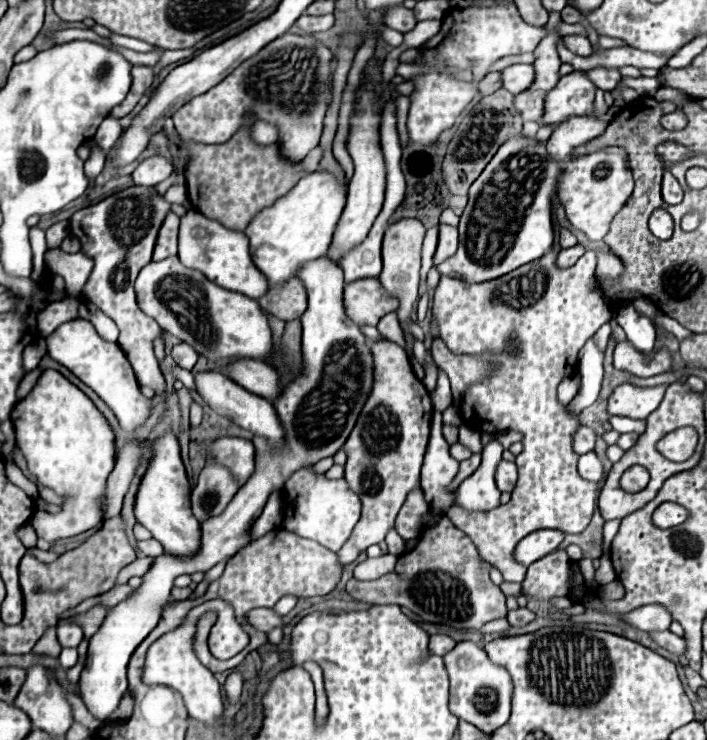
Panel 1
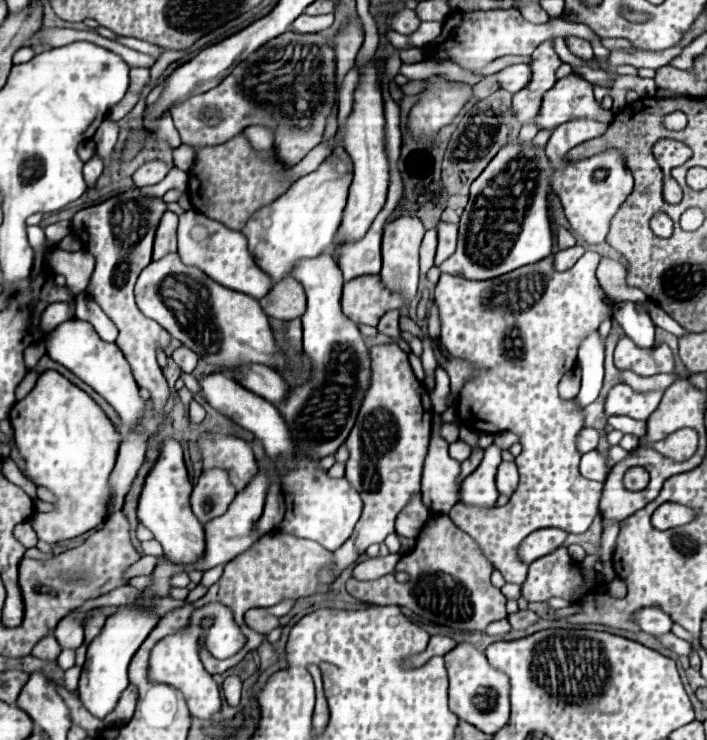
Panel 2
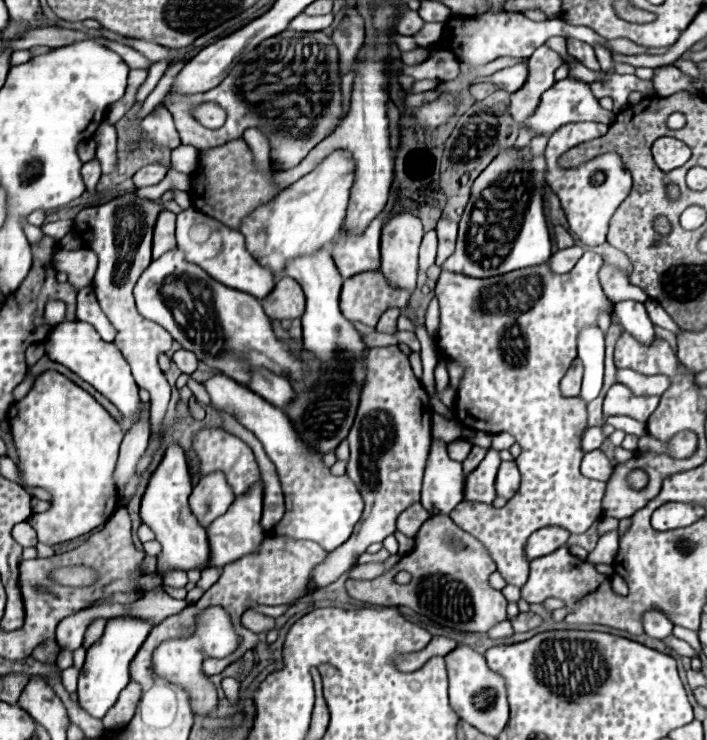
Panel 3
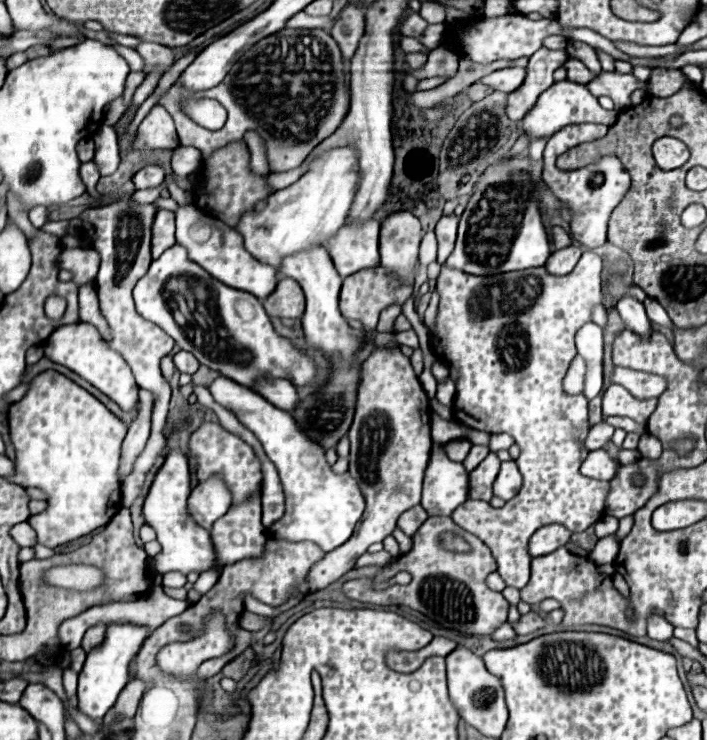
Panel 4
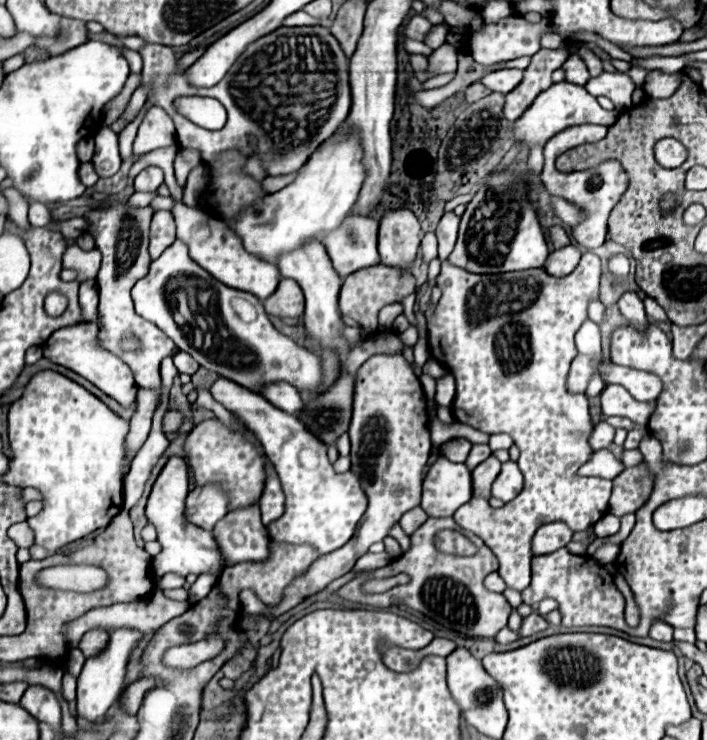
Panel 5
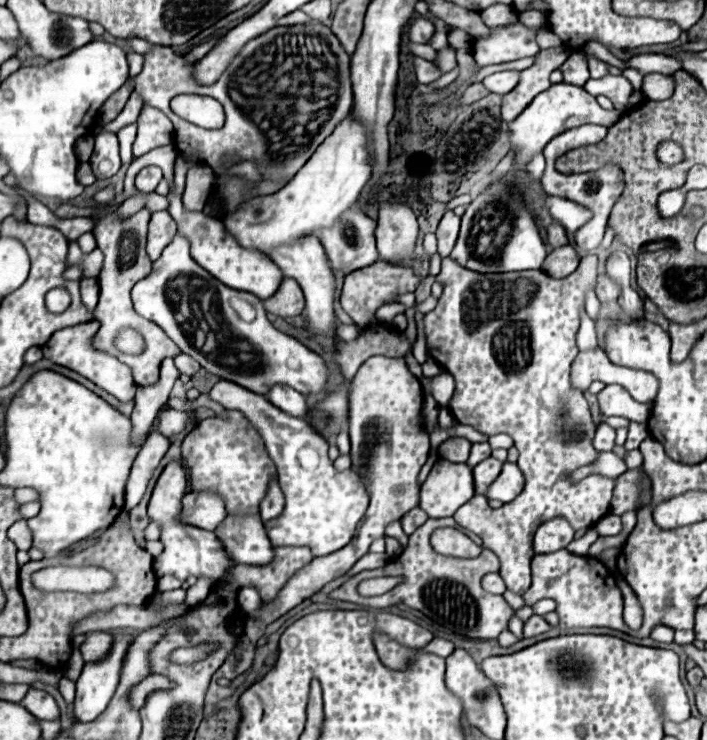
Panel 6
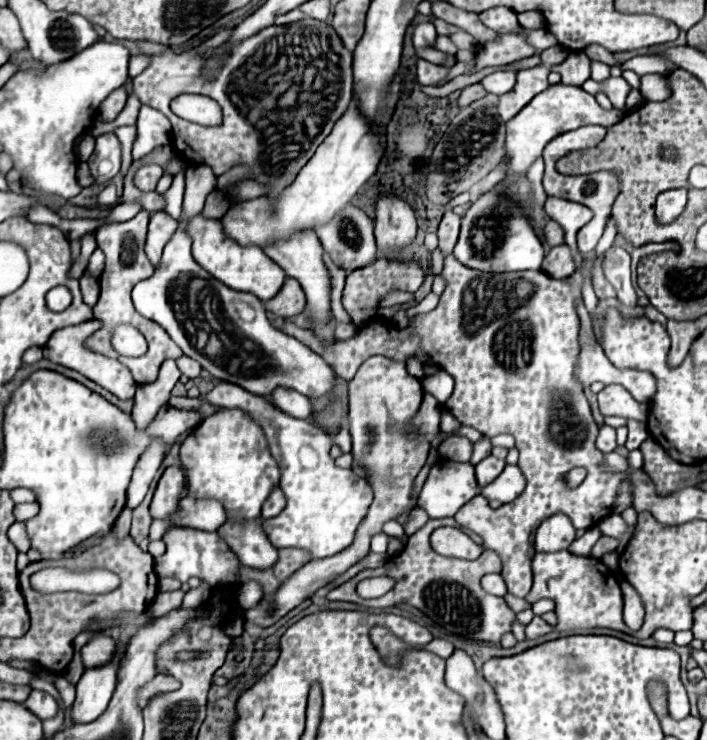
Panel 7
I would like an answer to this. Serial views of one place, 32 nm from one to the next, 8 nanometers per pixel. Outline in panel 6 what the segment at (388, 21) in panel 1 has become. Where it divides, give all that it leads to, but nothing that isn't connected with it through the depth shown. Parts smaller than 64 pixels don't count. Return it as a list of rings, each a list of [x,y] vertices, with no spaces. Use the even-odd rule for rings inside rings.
[[[414,20],[410,24],[410,40],[414,44],[428,44],[434,36],[434,24],[430,20]]]

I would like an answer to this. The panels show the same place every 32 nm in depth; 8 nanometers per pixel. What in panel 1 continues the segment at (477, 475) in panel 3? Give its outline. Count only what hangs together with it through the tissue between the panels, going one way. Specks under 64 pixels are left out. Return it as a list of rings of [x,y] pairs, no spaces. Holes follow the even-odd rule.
[[[496,440],[484,446],[478,472],[474,472],[474,476],[468,476],[458,486],[454,504],[466,510],[492,510],[500,506],[500,490],[494,484],[494,472],[502,460],[502,450],[504,448]]]

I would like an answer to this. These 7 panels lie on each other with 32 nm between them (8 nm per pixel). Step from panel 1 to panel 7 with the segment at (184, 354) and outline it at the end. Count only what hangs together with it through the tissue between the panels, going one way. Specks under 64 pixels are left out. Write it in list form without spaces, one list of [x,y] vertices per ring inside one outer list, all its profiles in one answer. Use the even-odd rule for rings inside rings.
[[[188,356],[178,358],[178,360],[176,360],[176,364],[178,364],[178,368],[180,368],[182,376],[186,376],[186,378],[190,378],[190,380],[198,378],[198,374],[200,374],[200,370],[202,370],[202,366],[200,366],[196,360],[188,358]]]

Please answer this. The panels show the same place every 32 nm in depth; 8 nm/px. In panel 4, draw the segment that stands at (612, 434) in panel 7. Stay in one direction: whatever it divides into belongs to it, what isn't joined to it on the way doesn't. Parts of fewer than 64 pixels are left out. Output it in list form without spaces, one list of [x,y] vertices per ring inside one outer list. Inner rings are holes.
[[[600,422],[600,424],[592,426],[590,432],[588,432],[588,438],[586,438],[586,448],[588,450],[604,448],[612,440],[612,434],[614,434],[614,426],[610,426],[606,422]]]

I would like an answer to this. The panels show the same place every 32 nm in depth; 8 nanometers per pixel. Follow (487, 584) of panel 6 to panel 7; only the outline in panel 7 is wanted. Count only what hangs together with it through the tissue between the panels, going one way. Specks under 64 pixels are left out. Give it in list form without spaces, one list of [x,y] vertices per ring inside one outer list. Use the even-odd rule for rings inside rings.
[[[486,574],[482,578],[482,588],[492,596],[506,596],[506,584],[500,574]]]

